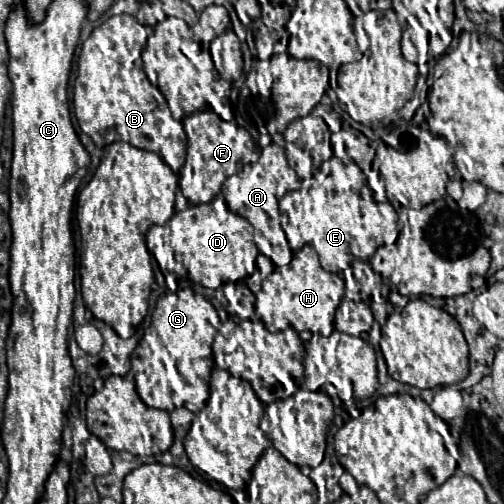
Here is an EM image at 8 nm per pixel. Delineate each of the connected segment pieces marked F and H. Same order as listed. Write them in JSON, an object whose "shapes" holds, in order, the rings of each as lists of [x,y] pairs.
{"shapes":[[[[210,110],[190,114],[182,120],[182,126],[187,137],[187,153],[184,168],[179,171],[179,189],[192,204],[212,202],[228,176],[236,174],[242,164],[256,162],[260,156],[260,148],[244,128],[224,122]]],[[[304,246],[300,250],[294,252],[294,258],[288,266],[276,267],[273,273],[268,276],[261,286],[261,291],[256,295],[255,311],[270,332],[284,330],[288,324],[294,330],[310,330],[310,332],[318,332],[322,336],[332,334],[334,330],[334,312],[342,302],[342,296],[345,293],[345,283],[338,274],[326,272],[320,262],[318,262],[318,254],[312,246]]]]}

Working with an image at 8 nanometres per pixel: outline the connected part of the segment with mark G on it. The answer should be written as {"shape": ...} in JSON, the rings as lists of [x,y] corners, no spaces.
{"shape":[[[180,289],[178,292],[167,291],[156,302],[154,312],[152,312],[152,324],[146,328],[144,332],[144,338],[138,342],[134,354],[132,354],[132,372],[134,372],[134,378],[136,378],[136,390],[140,394],[140,398],[144,400],[146,406],[150,408],[160,408],[160,410],[166,410],[166,412],[172,412],[174,408],[188,408],[190,412],[200,412],[204,406],[206,406],[206,400],[208,400],[208,374],[212,370],[212,342],[214,342],[214,336],[216,336],[217,326],[221,324],[221,320],[214,306],[200,294],[196,294],[192,289]]]}

